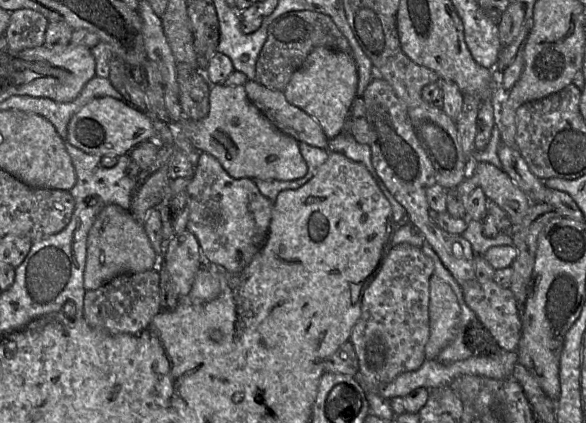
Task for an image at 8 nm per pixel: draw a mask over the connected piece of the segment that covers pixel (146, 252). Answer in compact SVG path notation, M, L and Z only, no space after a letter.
M109 204L99 212L88 232L84 288L86 291L96 290L120 274L154 270L158 261L143 224L129 210Z

